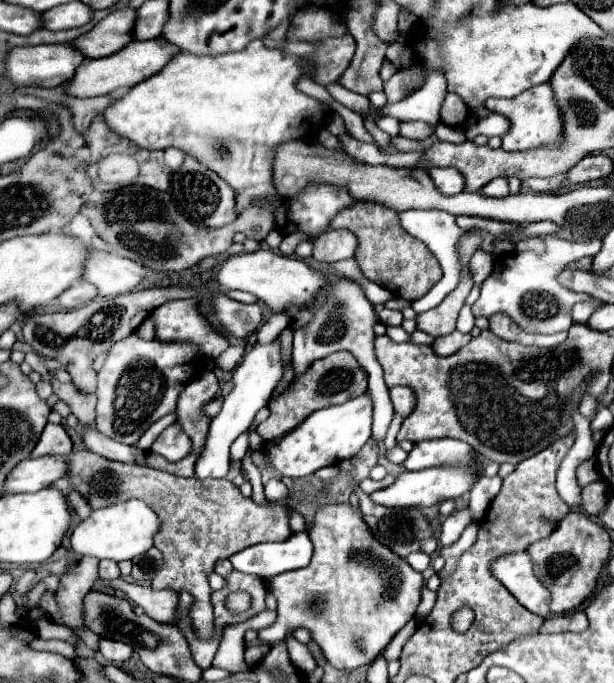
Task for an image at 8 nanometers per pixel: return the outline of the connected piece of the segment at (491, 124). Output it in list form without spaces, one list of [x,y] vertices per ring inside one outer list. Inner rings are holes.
[[[491,113],[486,118],[483,118],[477,122],[477,126],[471,127],[468,132],[465,132],[466,138],[473,140],[477,135],[485,135],[491,137],[491,135],[503,135],[507,133],[510,128],[510,122],[502,115]]]

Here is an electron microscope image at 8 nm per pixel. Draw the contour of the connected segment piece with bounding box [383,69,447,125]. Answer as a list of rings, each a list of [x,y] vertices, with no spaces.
[[[433,69],[419,91],[411,93],[407,99],[399,103],[385,105],[383,113],[401,121],[425,121],[429,125],[437,125],[439,107],[443,103],[441,99],[445,97],[445,93],[447,93],[445,75],[441,69]]]

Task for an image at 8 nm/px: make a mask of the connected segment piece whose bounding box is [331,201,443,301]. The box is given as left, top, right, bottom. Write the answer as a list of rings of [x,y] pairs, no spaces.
[[[357,201],[355,207],[347,207],[347,211],[339,213],[333,219],[331,227],[349,229],[351,233],[355,233],[359,241],[355,257],[367,279],[379,283],[381,287],[389,289],[397,297],[413,301],[413,299],[423,297],[441,279],[443,272],[439,261],[427,249],[427,245],[407,235],[407,231],[399,227],[397,219],[399,219],[397,211],[385,205],[371,203],[371,201]]]

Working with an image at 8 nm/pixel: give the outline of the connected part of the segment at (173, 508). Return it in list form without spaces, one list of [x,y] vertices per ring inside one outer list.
[[[77,451],[67,457],[69,463],[69,477],[71,485],[75,491],[79,491],[93,509],[109,507],[113,503],[121,503],[127,499],[143,499],[149,503],[149,507],[159,515],[163,521],[163,527],[159,531],[159,537],[155,537],[155,547],[163,553],[163,569],[155,575],[153,579],[153,589],[173,589],[173,591],[189,591],[197,601],[193,605],[193,621],[195,629],[199,635],[207,637],[211,633],[211,587],[207,581],[207,575],[213,571],[215,563],[219,559],[229,559],[231,555],[257,545],[257,543],[267,543],[267,541],[283,541],[291,535],[289,529],[289,509],[285,505],[275,505],[275,507],[263,507],[257,505],[255,501],[247,499],[241,495],[241,491],[227,479],[185,479],[185,477],[175,477],[165,471],[157,471],[151,467],[141,467],[135,463],[119,463],[119,461],[109,461],[103,459],[91,451]]]

